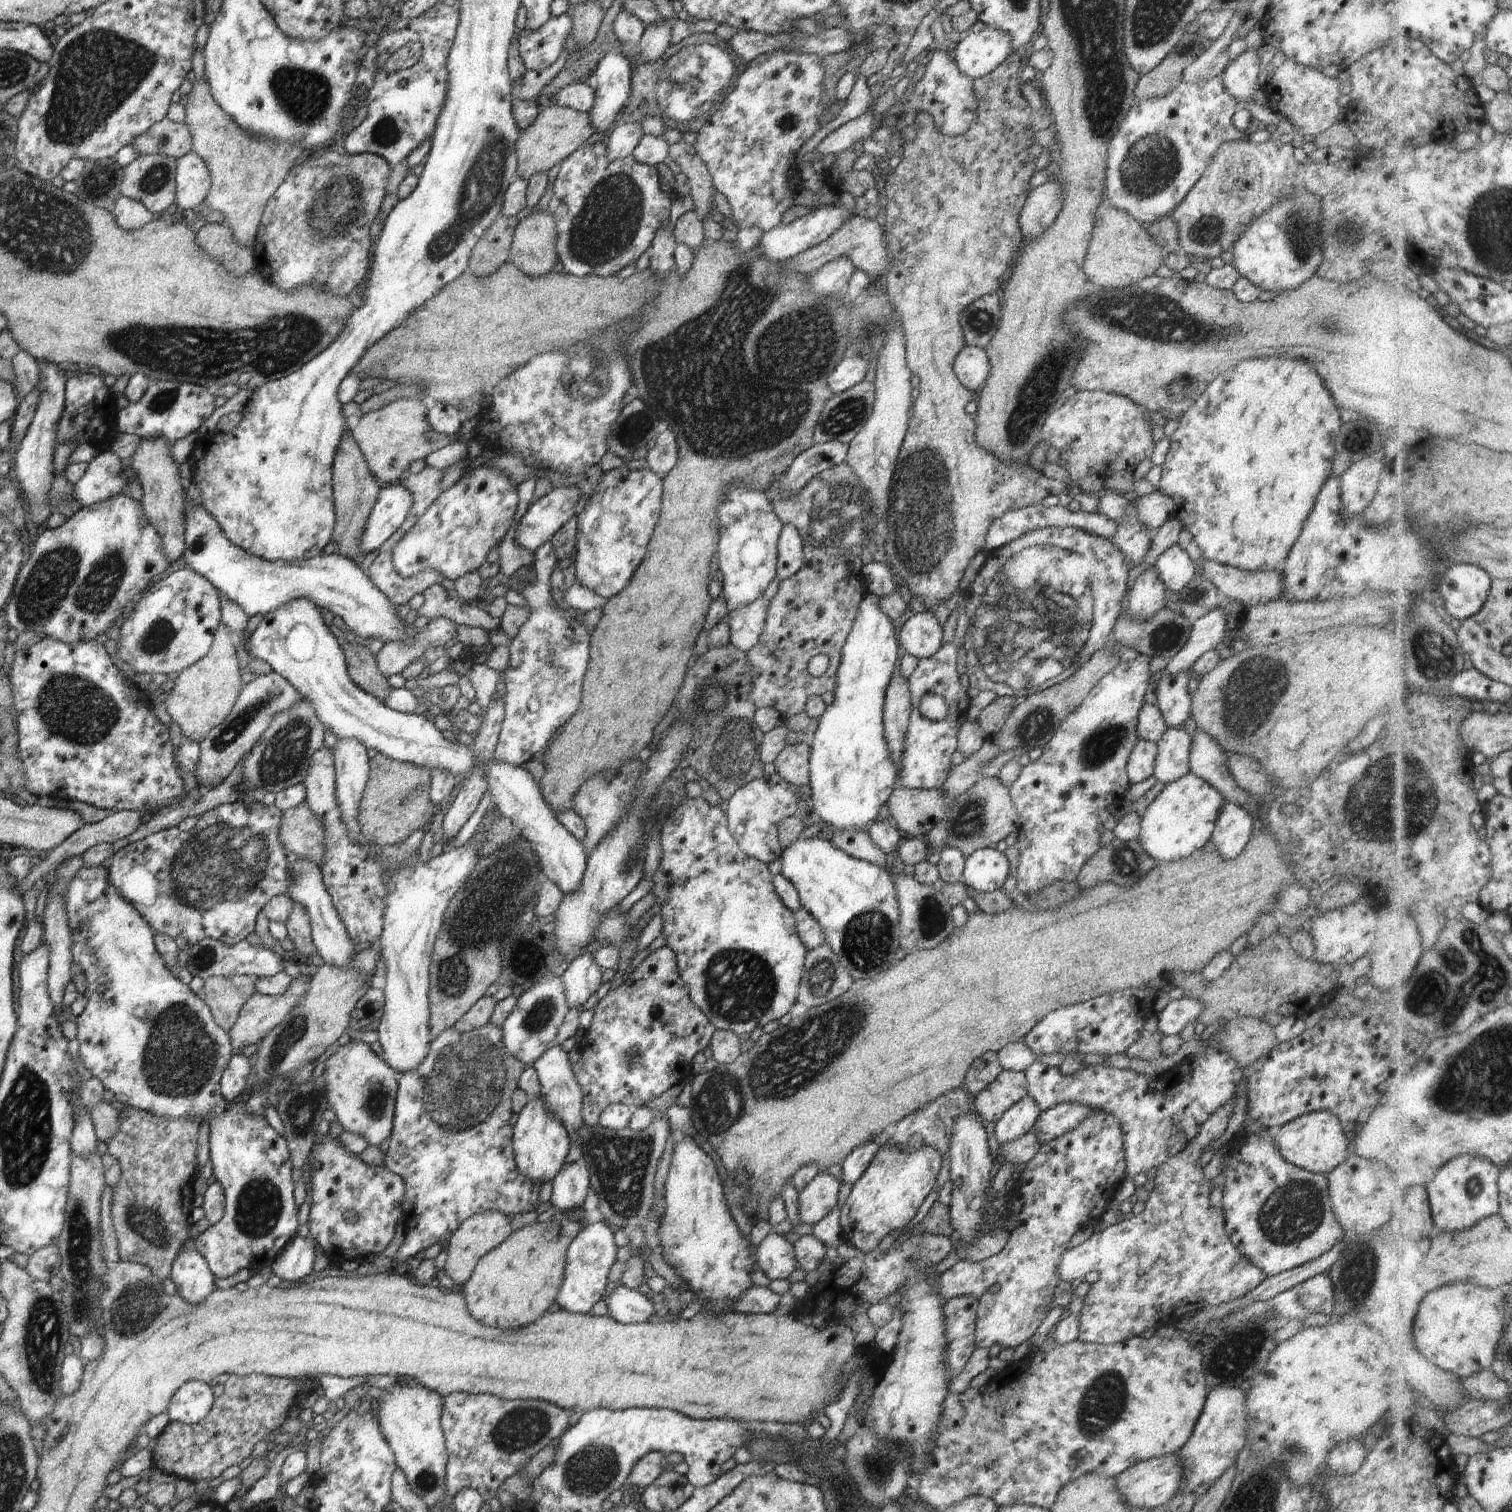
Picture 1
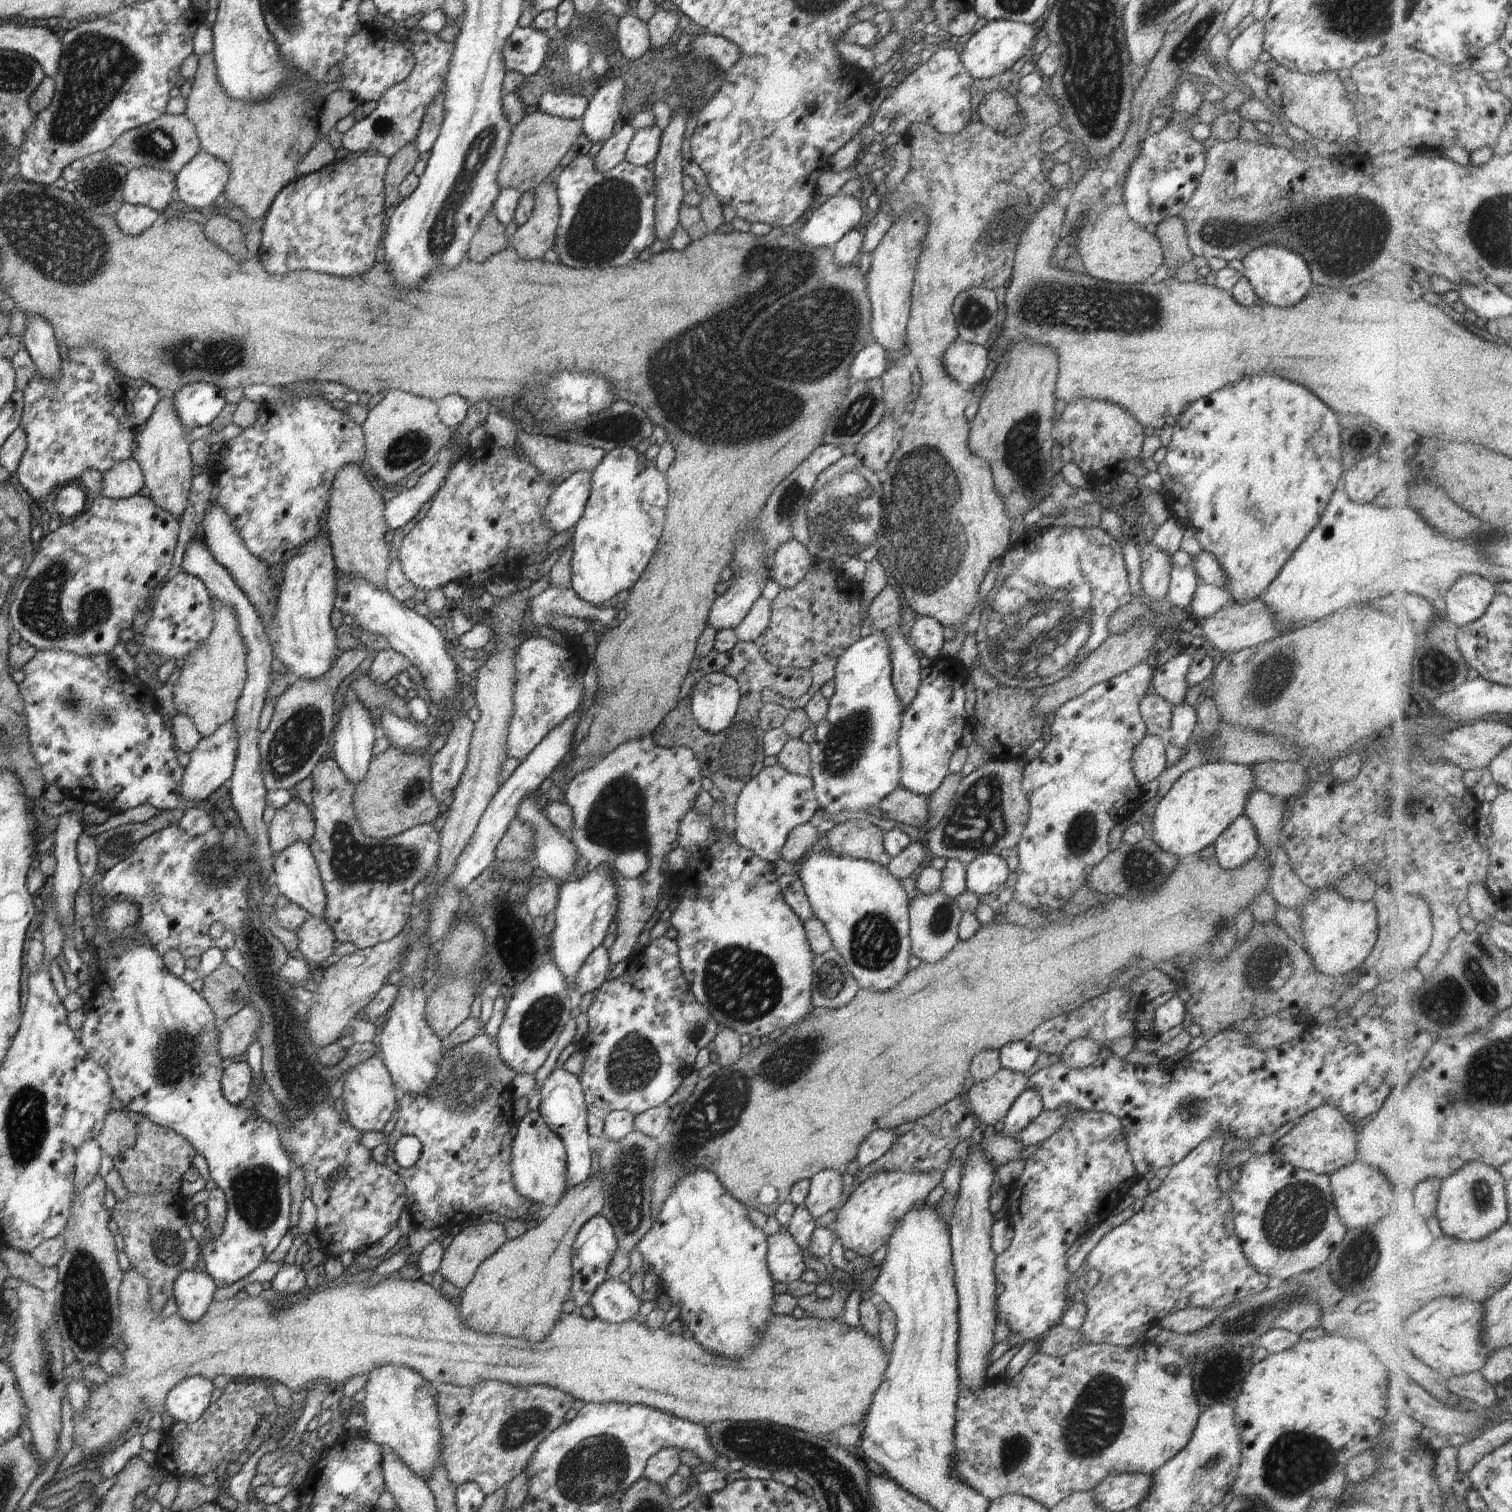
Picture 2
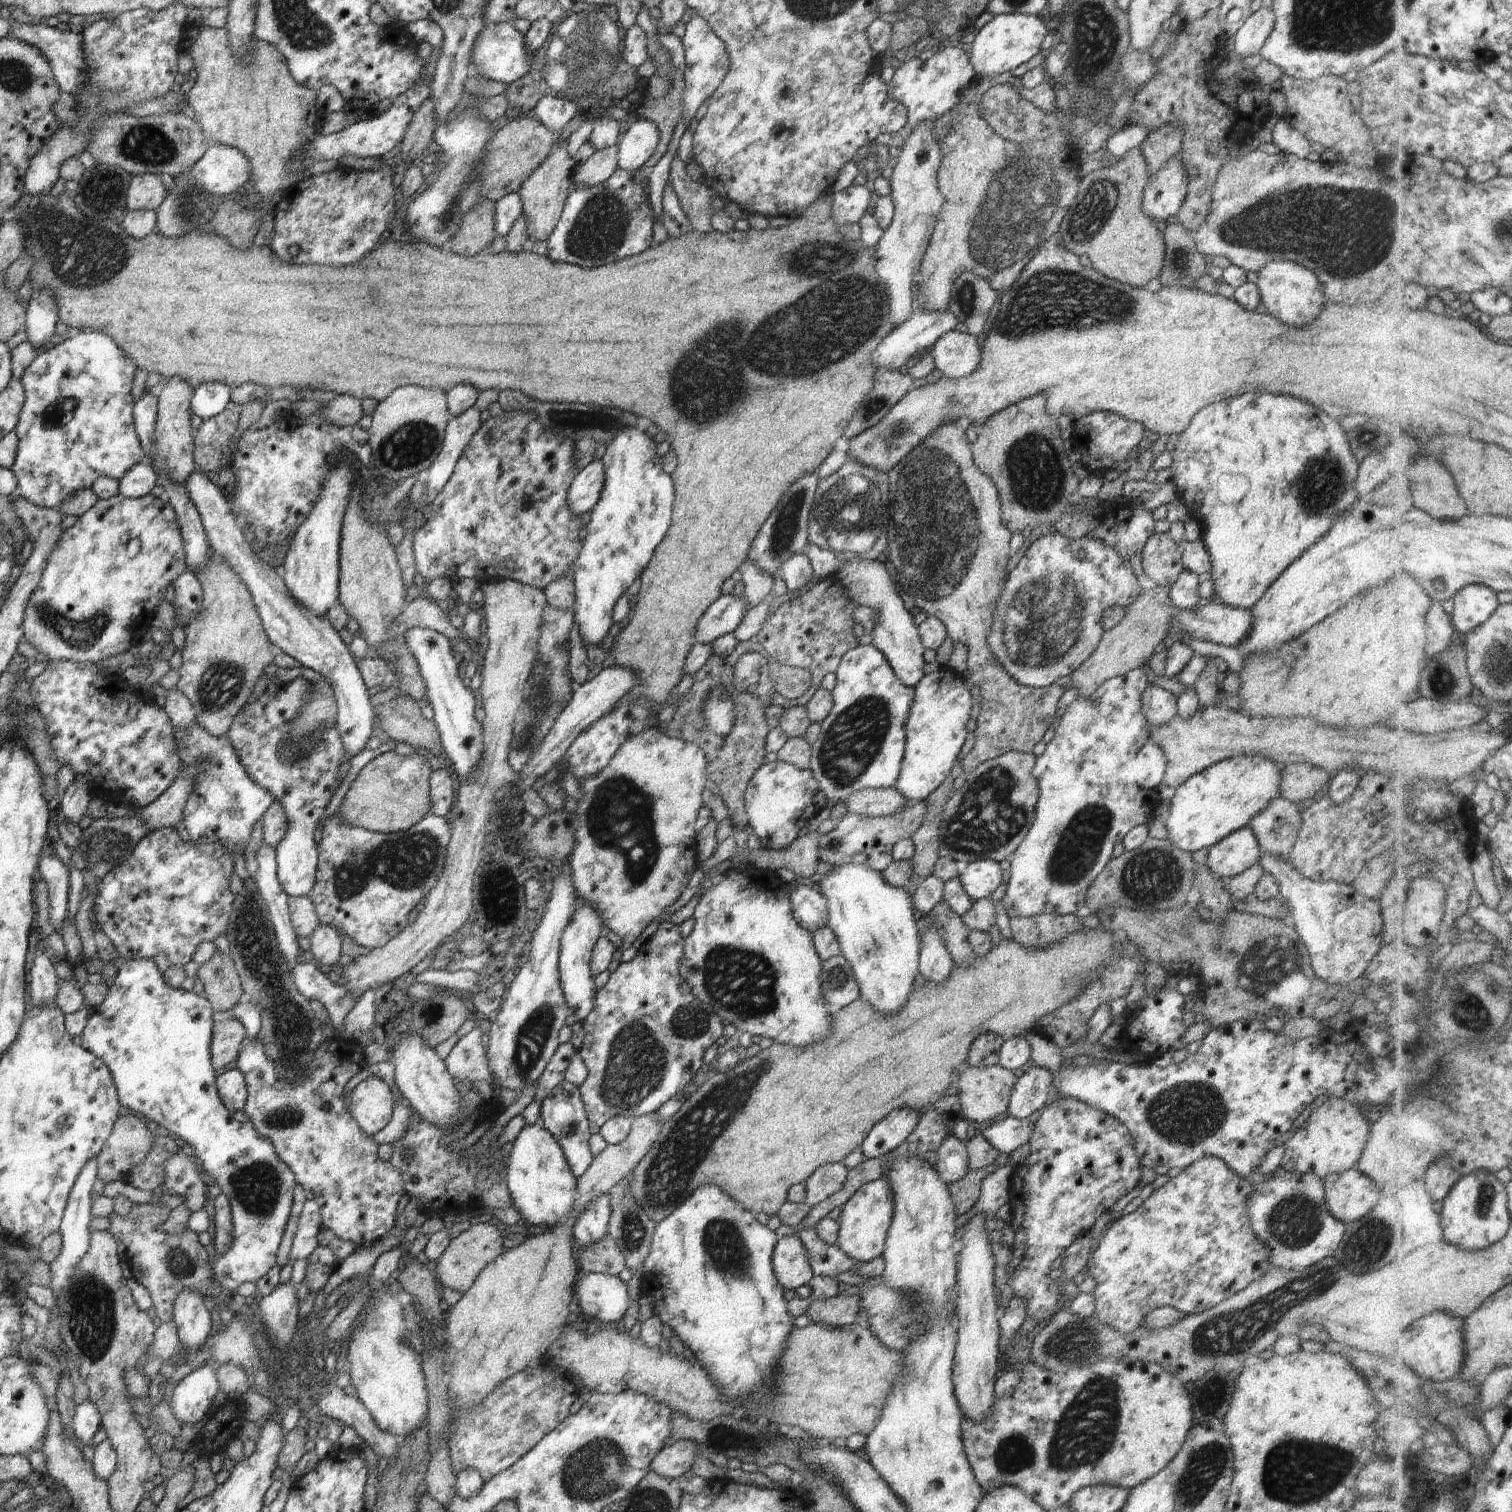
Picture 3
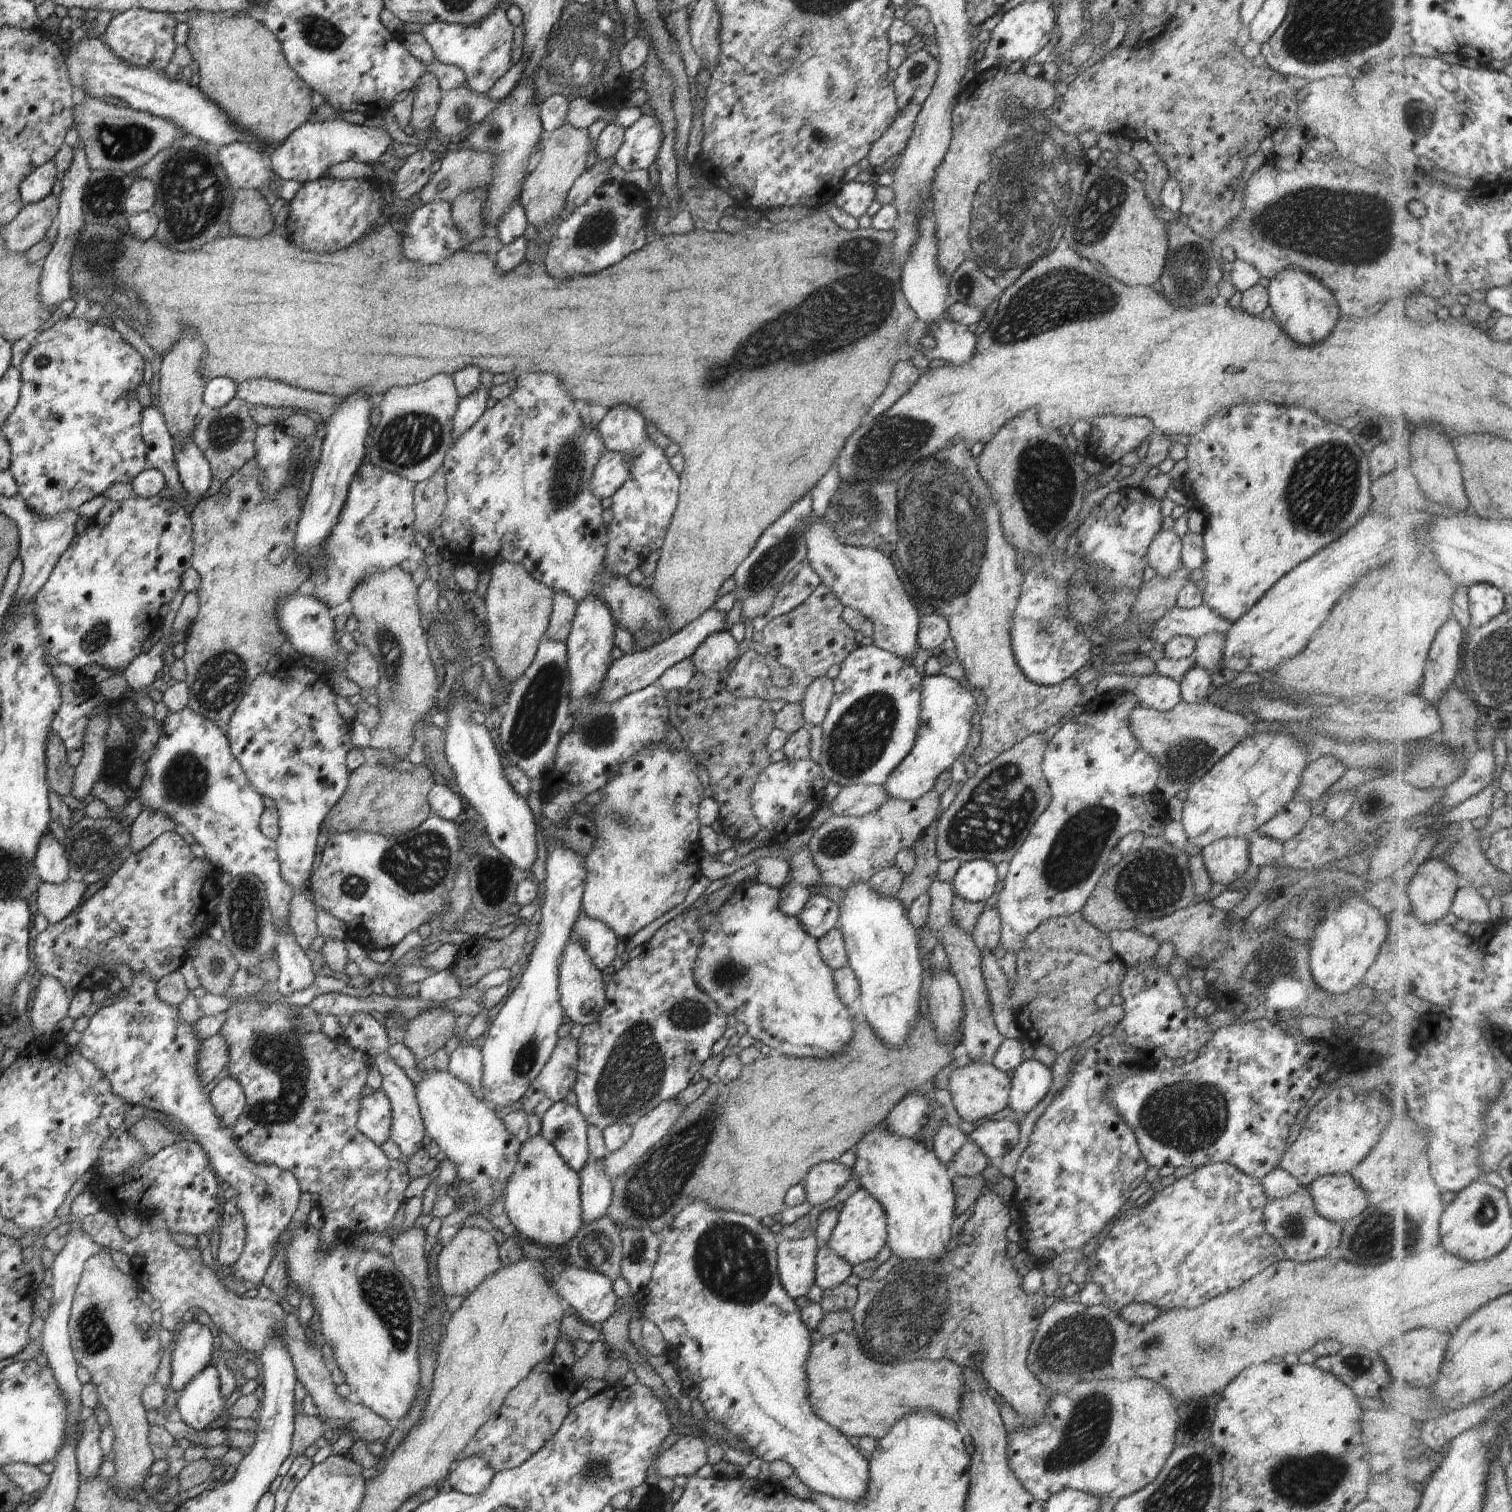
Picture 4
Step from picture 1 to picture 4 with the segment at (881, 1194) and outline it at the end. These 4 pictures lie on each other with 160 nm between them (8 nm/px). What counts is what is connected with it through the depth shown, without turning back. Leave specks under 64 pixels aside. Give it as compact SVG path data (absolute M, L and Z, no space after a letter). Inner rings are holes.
M860 1188L846 1200L844 1208L839 1213L838 1226L834 1228L832 1236L825 1244L850 1265L862 1264L874 1260L882 1252L887 1242L887 1224L886 1212L880 1206L880 1202L876 1202L872 1194Z

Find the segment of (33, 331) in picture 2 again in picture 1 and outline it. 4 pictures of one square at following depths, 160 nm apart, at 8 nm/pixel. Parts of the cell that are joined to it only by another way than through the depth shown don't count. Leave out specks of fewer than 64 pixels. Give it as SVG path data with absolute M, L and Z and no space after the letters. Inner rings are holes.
M41 360L38 361L38 364L39 403L32 424L28 427L26 436L23 436L15 452L13 464L16 478L26 493L27 502L29 502L32 511L32 521L39 530L40 526L44 526L40 530L41 533L46 528L47 518L52 514L47 502L48 491L54 476L52 459L57 446L55 439L56 423L59 423L65 407L65 382L69 374L60 369L56 363L50 361Z

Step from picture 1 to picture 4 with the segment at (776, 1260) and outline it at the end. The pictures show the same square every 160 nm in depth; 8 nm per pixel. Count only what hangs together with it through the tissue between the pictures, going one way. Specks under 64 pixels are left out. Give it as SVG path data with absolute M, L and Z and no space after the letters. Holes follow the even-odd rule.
M817 1237L785 1240L777 1244L777 1270L784 1292L794 1301L815 1286Z

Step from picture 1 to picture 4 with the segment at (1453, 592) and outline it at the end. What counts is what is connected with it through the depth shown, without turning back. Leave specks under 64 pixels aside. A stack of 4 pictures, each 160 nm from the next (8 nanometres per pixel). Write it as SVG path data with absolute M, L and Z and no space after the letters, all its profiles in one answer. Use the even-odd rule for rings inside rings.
M1476 584L1469 588L1469 610L1473 630L1495 620L1507 610L1507 594L1494 584Z

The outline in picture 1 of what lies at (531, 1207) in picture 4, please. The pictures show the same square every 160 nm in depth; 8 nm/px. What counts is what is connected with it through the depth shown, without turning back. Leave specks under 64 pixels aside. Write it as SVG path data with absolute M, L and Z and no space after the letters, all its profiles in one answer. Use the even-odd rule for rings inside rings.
M529 1098L513 1125L513 1153L520 1174L536 1183L550 1182L563 1167L570 1143L565 1126L548 1112L541 1098Z

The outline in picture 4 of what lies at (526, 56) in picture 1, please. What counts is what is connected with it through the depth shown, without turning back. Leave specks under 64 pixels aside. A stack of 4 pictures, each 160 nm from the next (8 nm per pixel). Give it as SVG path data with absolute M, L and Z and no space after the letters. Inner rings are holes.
M498 7L480 24L472 24L472 26L444 22L424 24L421 34L430 44L437 60L464 70L465 87L472 92L485 94L485 92L489 93L494 84L511 68L514 30L515 27L508 21L506 11Z

